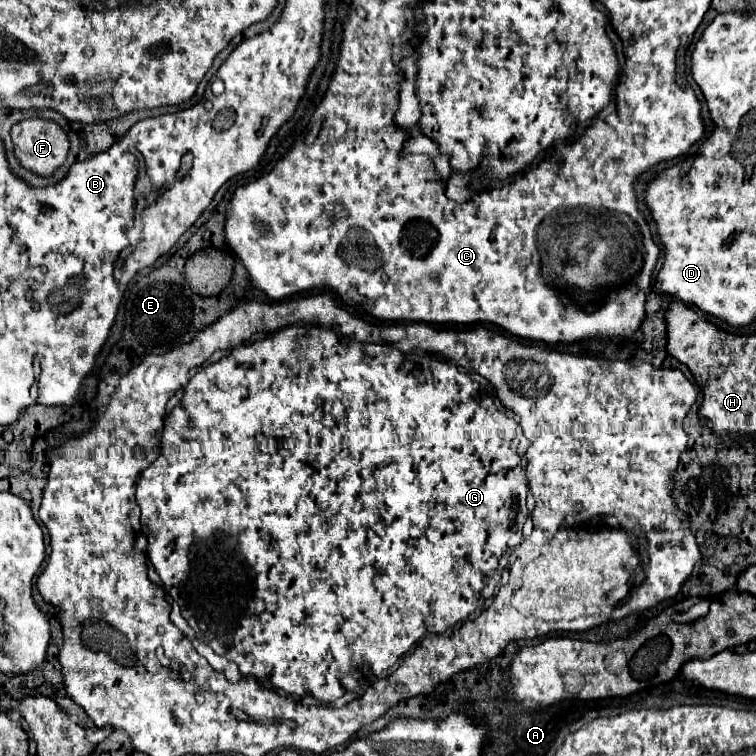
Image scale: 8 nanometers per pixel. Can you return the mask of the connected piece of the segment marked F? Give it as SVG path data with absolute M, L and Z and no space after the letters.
M29 118L17 122L11 128L11 142L21 166L39 176L51 176L61 168L69 152L69 140L53 120Z

